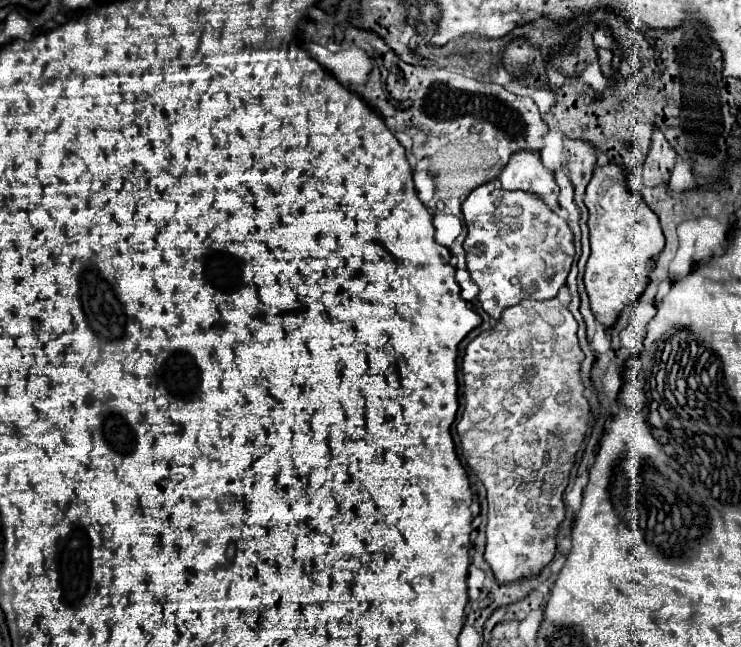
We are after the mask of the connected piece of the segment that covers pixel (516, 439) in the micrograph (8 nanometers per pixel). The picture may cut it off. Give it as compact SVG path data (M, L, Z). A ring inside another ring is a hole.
M548 299L548 301L522 301L514 307L508 307L504 311L504 315L500 317L498 325L494 329L484 331L480 337L476 337L468 347L466 347L466 355L462 359L462 373L464 373L464 413L462 419L458 423L458 435L462 441L462 451L464 457L468 461L468 467L482 479L486 491L488 491L488 525L486 525L486 551L484 551L484 559L490 565L496 581L500 585L510 585L516 583L520 579L530 579L542 573L542 569L552 561L554 553L556 553L556 535L558 535L558 527L566 517L566 509L564 509L564 499L562 493L570 481L570 469L576 463L576 453L582 449L584 445L584 437L590 429L590 403L584 397L584 383L580 377L580 365L584 359L584 353L578 345L578 337L576 337L576 329L578 323L572 317L572 313L568 311L568 307L564 307L558 299Z

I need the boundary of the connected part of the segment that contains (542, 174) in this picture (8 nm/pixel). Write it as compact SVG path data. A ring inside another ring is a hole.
M514 153L500 173L502 189L524 191L540 197L552 211L558 209L558 185L554 175L542 165L538 153Z

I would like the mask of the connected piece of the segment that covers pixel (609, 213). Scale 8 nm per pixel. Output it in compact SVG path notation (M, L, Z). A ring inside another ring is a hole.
M620 165L596 167L586 187L584 203L588 207L590 227L590 259L586 263L584 285L592 311L604 329L616 325L618 315L636 301L650 279L650 261L662 251L664 235L656 213L634 197L628 189L626 171Z

